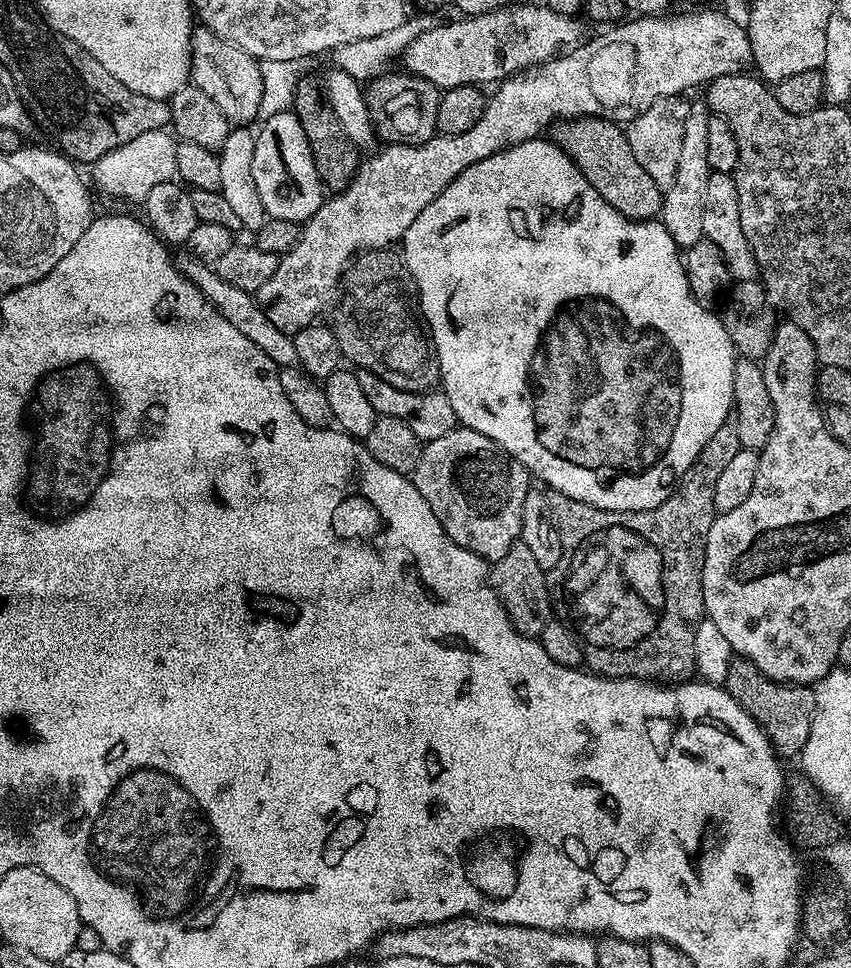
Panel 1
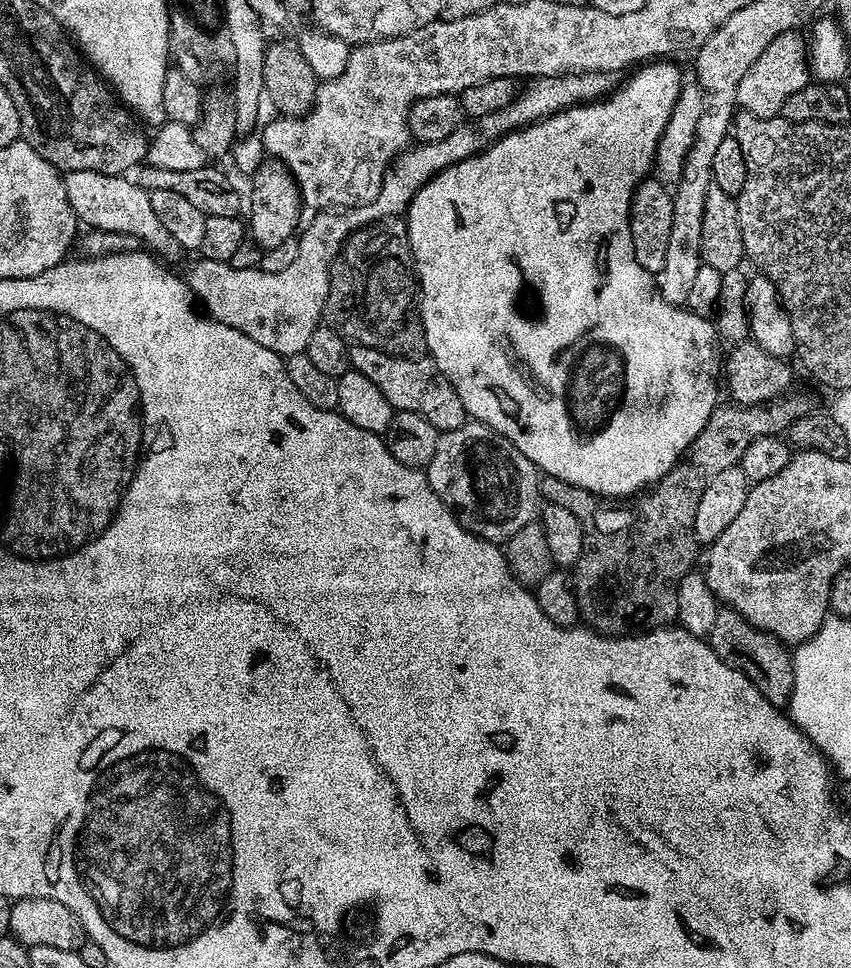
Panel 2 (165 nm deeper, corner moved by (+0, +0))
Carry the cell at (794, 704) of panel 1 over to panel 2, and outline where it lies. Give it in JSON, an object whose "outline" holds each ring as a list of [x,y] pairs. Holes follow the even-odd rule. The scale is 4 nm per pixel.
{"outline":[[[724,606],[717,611],[714,626],[707,634],[708,645],[732,668],[737,668],[758,689],[770,703],[777,706],[787,705],[792,699],[794,690],[794,666],[792,665],[792,652],[777,636],[764,632],[758,626],[746,622],[742,614],[733,608]]]}

